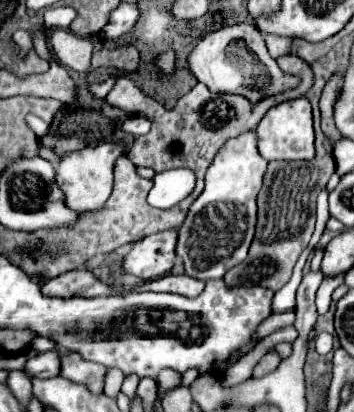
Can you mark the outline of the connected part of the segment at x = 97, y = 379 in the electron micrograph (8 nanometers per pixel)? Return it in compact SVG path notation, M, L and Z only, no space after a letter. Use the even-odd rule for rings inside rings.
M76 352L62 356L62 372L60 372L60 376L70 378L70 380L80 382L80 384L86 384L96 394L102 392L104 374L106 374L106 366L100 366L96 362L88 362Z

